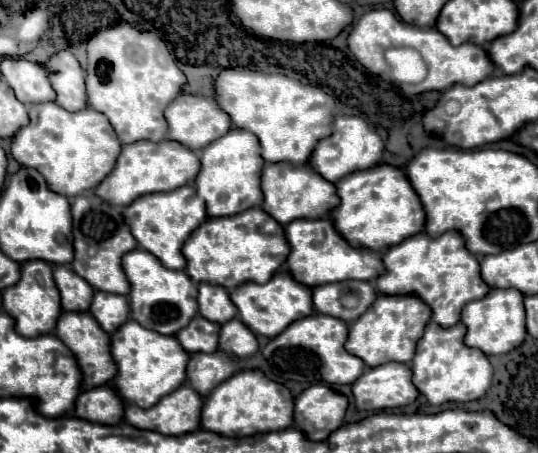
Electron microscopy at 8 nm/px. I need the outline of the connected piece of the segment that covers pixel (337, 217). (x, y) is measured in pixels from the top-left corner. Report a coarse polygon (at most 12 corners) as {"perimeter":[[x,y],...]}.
{"perimeter":[[377,165],[335,183],[337,233],[385,251],[423,231],[403,169]]}

